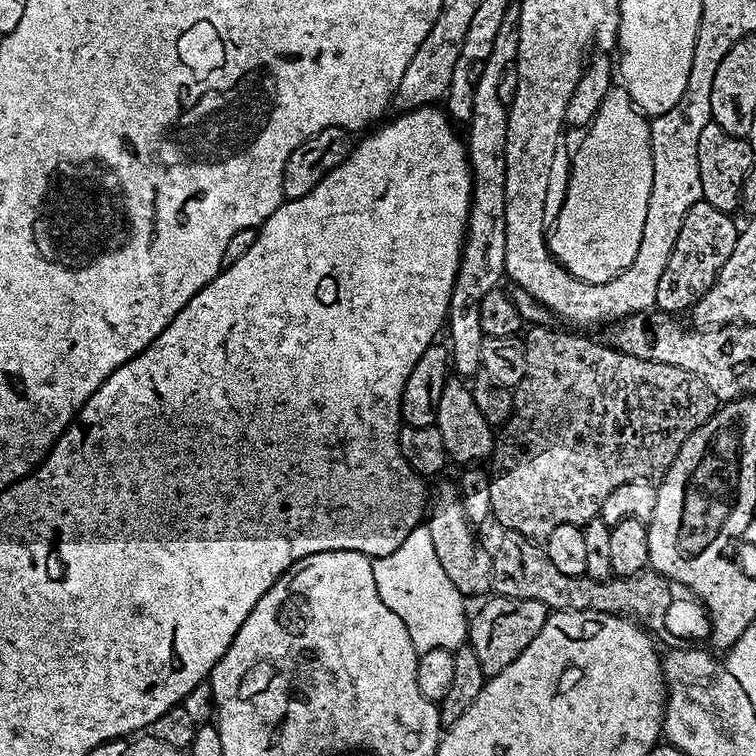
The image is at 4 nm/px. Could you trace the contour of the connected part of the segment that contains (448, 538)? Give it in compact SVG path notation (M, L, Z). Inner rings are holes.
M440 478L430 488L430 511L426 516L426 526L430 530L430 539L434 541L434 550L438 554L438 562L442 562L442 570L458 586L465 598L480 596L484 598L492 592L492 553L476 541L473 525L463 512L463 502L460 499L460 489L455 479Z

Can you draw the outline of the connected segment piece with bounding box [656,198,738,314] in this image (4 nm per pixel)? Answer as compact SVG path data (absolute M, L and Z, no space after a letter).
M703 198L686 210L682 230L678 230L678 242L674 242L674 254L670 254L670 262L666 262L666 270L662 270L658 281L656 308L659 311L687 313L716 284L722 266L726 266L726 258L734 254L738 224L732 219L729 213L710 206Z

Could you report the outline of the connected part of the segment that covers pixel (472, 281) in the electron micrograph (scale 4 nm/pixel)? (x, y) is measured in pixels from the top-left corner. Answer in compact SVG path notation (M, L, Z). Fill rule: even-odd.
M510 6L502 27L494 37L494 50L490 58L480 67L480 77L474 86L472 113L466 122L468 136L468 168L472 172L472 197L468 210L468 221L464 234L464 245L460 251L458 274L454 278L454 290L450 294L448 319L446 321L447 347L450 349L450 364L455 375L471 378L481 371L482 342L485 335L478 322L478 306L490 290L501 287L505 279L506 262L506 126L508 125L508 104L500 97L500 83L504 75L516 63L519 42L520 9Z

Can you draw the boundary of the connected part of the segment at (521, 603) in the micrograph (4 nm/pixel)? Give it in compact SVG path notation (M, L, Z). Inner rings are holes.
M493 595L485 599L477 612L471 613L468 622L467 643L471 644L474 654L485 677L497 676L534 638L538 638L538 630L548 621L550 609L542 602L534 602L530 598L510 598Z

